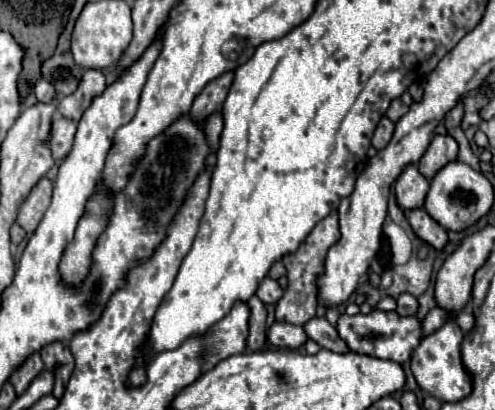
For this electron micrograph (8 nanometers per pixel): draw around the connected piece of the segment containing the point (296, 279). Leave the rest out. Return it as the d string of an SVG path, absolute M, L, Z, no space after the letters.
M330 212L324 220L320 220L314 230L308 234L308 238L298 246L296 252L286 254L282 258L284 266L286 266L286 276L288 276L288 288L284 292L284 296L278 300L276 304L276 318L282 322L290 322L290 324L302 324L306 322L306 318L314 318L316 314L316 306L318 306L318 298L316 298L316 276L322 272L322 262L326 258L326 250L336 244L340 238L340 230L338 230L338 212Z

